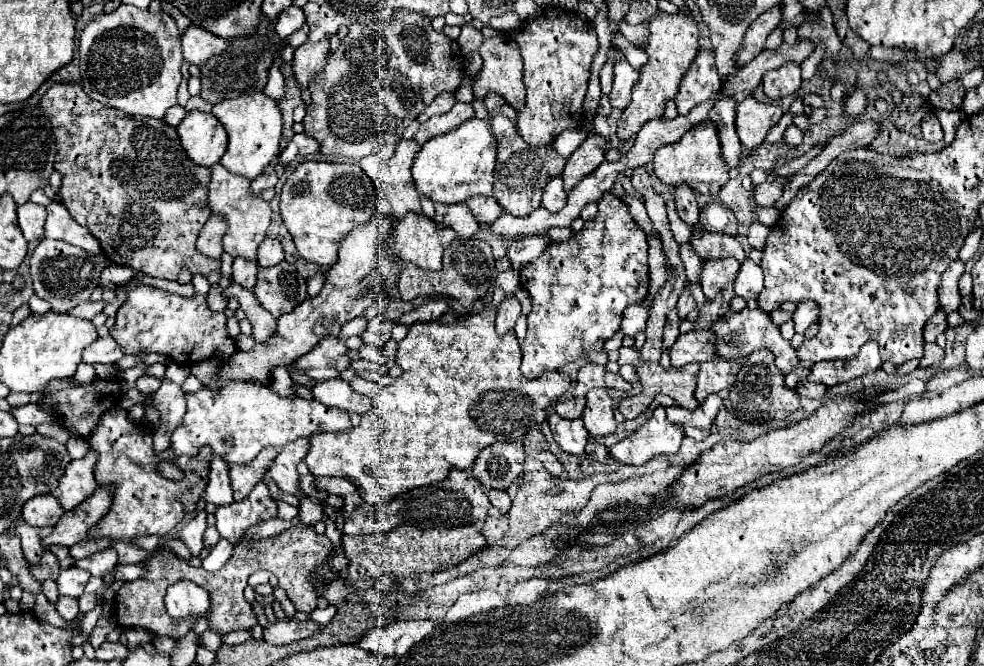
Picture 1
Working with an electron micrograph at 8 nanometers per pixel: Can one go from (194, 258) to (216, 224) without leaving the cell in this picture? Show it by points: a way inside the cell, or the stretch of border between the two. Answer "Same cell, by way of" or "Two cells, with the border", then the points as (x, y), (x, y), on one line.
Two cells, with the border (210, 214), (209, 219), (207, 219), (199, 233), (196, 246), (203, 255), (220, 259)

